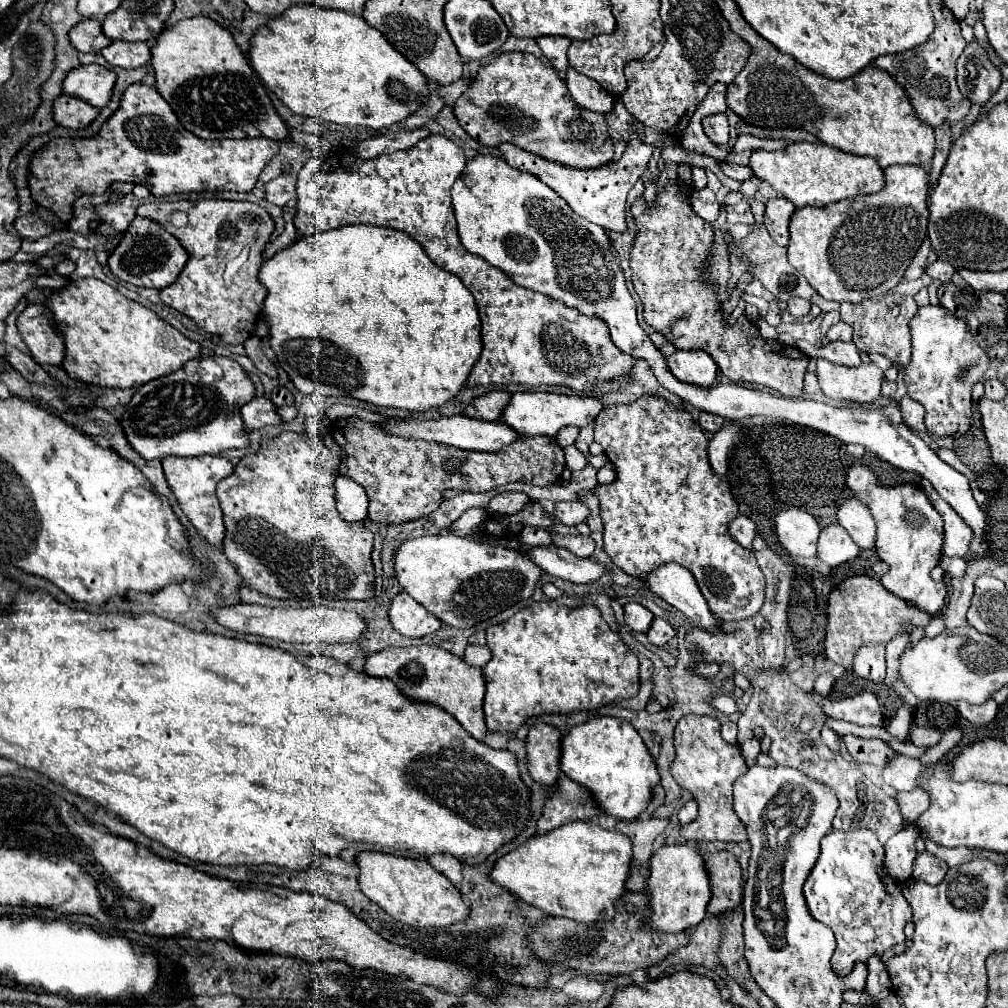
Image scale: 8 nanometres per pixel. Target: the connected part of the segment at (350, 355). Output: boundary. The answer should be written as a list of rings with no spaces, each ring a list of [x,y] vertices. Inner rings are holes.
[[[346,225],[332,231],[322,231],[316,235],[304,236],[292,247],[276,253],[268,259],[260,269],[260,281],[268,289],[268,297],[264,301],[264,315],[270,325],[270,343],[272,349],[288,373],[294,387],[302,393],[320,393],[326,397],[354,397],[378,407],[398,407],[408,411],[426,411],[432,407],[440,407],[446,401],[452,401],[460,389],[466,385],[466,379],[476,365],[482,353],[480,339],[480,317],[476,311],[476,301],[472,293],[462,285],[462,281],[438,267],[422,249],[422,245],[412,239],[408,233],[376,227],[376,225]]]

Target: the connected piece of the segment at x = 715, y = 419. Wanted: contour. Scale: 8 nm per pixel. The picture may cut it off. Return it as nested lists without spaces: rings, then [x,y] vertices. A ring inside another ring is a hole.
[[[706,411],[700,413],[700,427],[702,429],[716,433],[716,431],[720,431],[722,425],[724,425],[724,417],[718,417],[718,415],[712,415],[712,413],[706,413]]]

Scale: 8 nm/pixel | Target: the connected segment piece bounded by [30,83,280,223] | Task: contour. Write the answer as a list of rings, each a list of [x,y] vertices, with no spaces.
[[[134,83],[126,89],[118,111],[104,123],[102,131],[92,139],[54,139],[40,149],[30,163],[30,191],[36,203],[52,209],[64,223],[72,219],[72,205],[84,193],[106,193],[114,181],[138,183],[150,189],[154,197],[190,191],[252,191],[264,165],[278,153],[276,141],[256,139],[222,139],[204,141],[186,131],[172,107],[162,99],[156,87]]]

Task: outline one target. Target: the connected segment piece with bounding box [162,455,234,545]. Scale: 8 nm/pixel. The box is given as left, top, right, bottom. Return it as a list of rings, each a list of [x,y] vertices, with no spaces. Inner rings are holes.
[[[202,455],[202,457],[164,457],[164,475],[168,479],[168,485],[172,493],[176,495],[182,511],[186,517],[194,523],[194,527],[200,531],[200,535],[210,543],[210,545],[220,545],[224,539],[224,523],[222,523],[222,509],[216,499],[216,485],[220,479],[228,477],[234,467],[226,457],[218,455]]]

